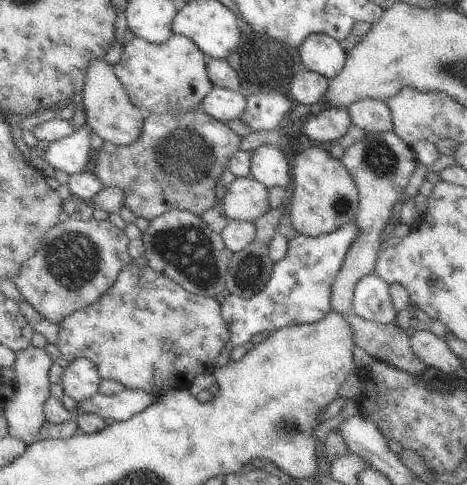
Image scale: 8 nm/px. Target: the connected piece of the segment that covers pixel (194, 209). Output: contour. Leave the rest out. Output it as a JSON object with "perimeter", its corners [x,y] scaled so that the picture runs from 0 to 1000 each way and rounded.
{"perimeter":[[[424,225],[407,233],[313,235],[296,287],[272,301],[248,303],[223,293],[216,309],[199,315],[193,348],[218,379],[218,388],[257,386],[270,398],[266,425],[293,447],[319,458],[370,431],[400,433],[415,443],[435,441],[469,423],[463,386],[471,381],[471,361],[486,346],[495,324],[512,309],[520,280],[490,254],[480,254]]]}

